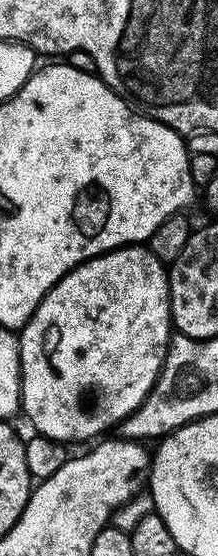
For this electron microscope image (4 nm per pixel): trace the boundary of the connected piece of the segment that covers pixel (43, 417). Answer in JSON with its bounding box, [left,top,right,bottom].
[19,245,171,445]

